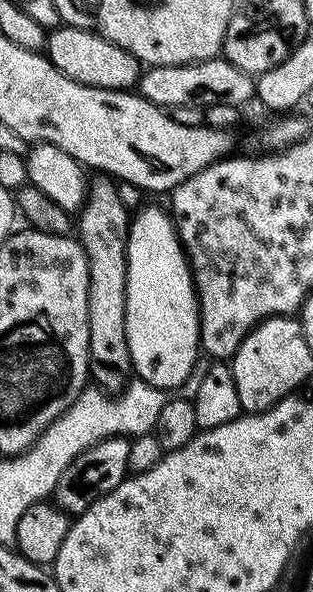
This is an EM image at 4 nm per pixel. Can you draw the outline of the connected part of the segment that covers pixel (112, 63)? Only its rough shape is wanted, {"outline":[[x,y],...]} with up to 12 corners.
{"outline":[[60,24],[45,55],[69,79],[130,90],[141,62],[89,29]]}

